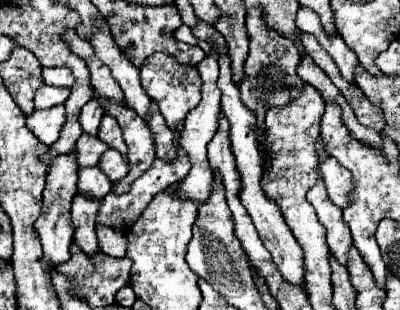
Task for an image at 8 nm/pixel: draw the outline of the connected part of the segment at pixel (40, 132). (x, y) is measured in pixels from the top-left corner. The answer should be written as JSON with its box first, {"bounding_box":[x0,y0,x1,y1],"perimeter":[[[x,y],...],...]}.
{"bounding_box":[27,105,65,145],"perimeter":[[[57,105],[53,109],[35,111],[33,115],[27,117],[27,127],[45,145],[53,145],[57,141],[57,135],[61,131],[63,123],[65,123],[65,107],[63,105]]]}

